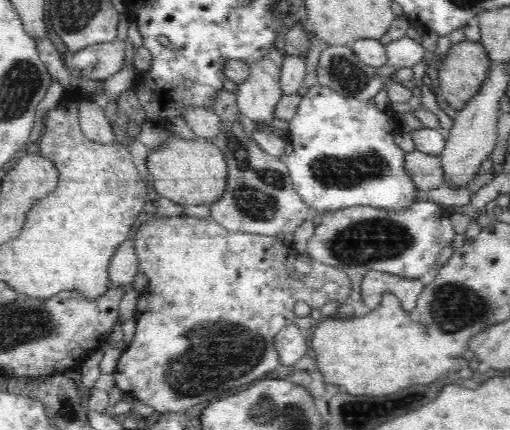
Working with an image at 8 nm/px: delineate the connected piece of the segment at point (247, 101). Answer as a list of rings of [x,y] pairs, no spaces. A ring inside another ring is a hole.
[[[274,47],[259,60],[248,62],[250,77],[234,90],[239,111],[254,122],[266,123],[274,119],[275,105],[284,94],[280,89],[284,58]]]

